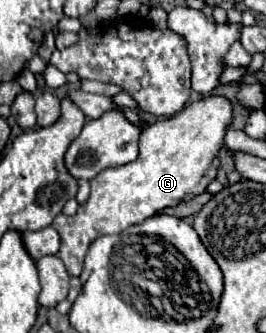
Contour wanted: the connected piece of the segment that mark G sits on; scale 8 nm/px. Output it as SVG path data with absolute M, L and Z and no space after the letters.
M209 95L195 103L189 103L177 115L145 127L141 133L141 139L139 139L139 159L133 163L127 163L121 167L111 167L111 169L105 169L103 173L99 173L91 181L89 201L85 205L81 205L73 217L67 217L63 213L59 217L55 217L53 227L61 235L61 249L59 249L57 257L65 263L69 275L81 275L85 255L97 237L121 233L123 229L127 229L131 225L143 223L147 217L153 217L157 211L161 211L165 207L175 207L183 201L191 201L193 197L201 195L207 189L207 185L217 177L219 151L225 143L225 133L231 127L231 121L233 121L231 101L221 95Z

